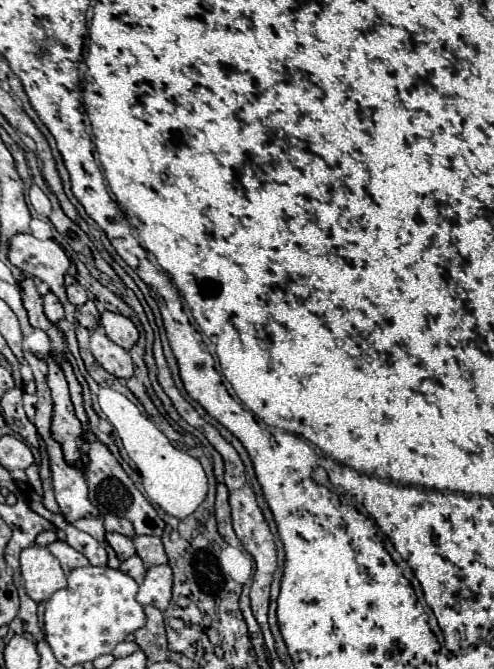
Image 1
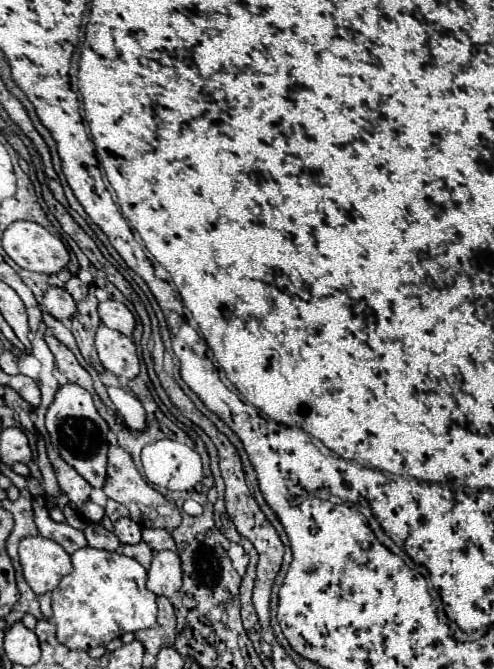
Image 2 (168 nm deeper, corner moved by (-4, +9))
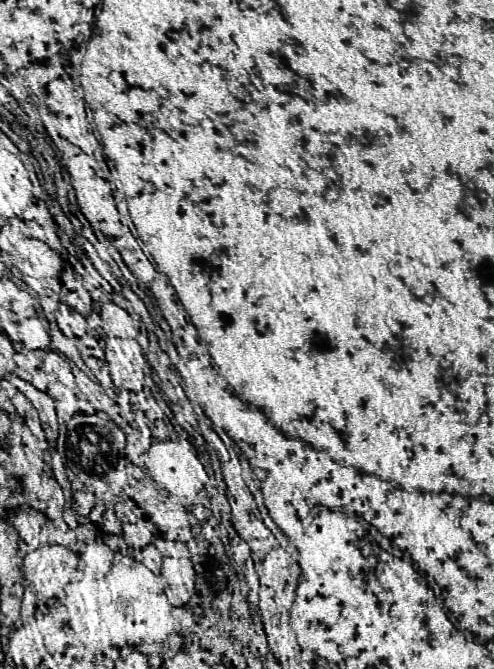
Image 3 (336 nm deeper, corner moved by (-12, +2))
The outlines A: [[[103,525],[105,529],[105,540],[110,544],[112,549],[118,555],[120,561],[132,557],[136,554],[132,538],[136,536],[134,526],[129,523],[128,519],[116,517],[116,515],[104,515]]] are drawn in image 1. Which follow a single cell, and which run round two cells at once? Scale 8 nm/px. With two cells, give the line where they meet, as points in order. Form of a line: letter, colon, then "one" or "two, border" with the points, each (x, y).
A: two, border (105, 532), (120, 532), (131, 538)

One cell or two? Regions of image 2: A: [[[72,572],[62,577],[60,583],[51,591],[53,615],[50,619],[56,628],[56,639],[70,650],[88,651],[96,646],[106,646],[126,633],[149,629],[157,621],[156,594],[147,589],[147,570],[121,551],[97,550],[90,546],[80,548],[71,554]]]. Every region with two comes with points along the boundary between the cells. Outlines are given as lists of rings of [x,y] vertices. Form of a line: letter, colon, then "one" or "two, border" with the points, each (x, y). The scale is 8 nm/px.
A: one

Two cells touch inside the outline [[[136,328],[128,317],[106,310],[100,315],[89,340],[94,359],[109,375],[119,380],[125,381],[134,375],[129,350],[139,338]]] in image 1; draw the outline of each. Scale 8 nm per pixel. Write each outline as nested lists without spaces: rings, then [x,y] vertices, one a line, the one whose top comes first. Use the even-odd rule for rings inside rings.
[[[104,311],[100,315],[97,325],[104,328],[104,333],[106,333],[108,339],[123,347],[125,351],[132,349],[138,341],[139,332],[136,325],[132,323],[132,320],[120,315],[120,313]]]
[[[96,325],[89,340],[89,349],[100,366],[119,380],[131,379],[134,375],[133,361],[129,351],[108,339],[104,328]]]

